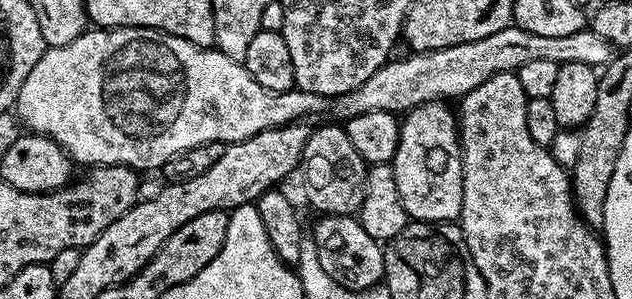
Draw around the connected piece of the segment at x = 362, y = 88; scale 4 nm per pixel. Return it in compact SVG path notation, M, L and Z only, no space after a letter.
M511 25L500 29L500 33L492 33L492 37L484 37L480 41L468 41L467 43L452 45L451 47L436 49L435 51L406 53L403 59L397 59L397 57L391 58L380 69L376 69L376 73L372 73L372 77L368 77L368 81L364 81L364 85L360 85L343 95L333 96L333 99L331 99L331 96L328 95L308 93L307 91L297 89L289 91L269 91L268 89L264 89L260 85L260 81L253 79L248 73L246 66L239 62L239 60L228 57L224 52L217 49L197 47L196 45L192 45L192 41L188 41L184 37L176 37L166 31L157 31L155 27L88 29L83 35L76 37L76 41L72 41L68 45L46 48L46 52L40 57L40 61L36 61L32 73L28 73L28 77L24 77L24 85L20 85L20 93L16 100L16 115L23 128L29 129L35 135L46 135L52 141L56 141L61 145L75 164L120 165L121 167L133 167L139 173L145 173L145 171L157 172L172 157L176 157L180 153L184 153L201 143L221 143L223 145L239 143L261 131L267 131L273 127L285 127L288 123L305 120L307 118L305 115L322 115L329 109L330 103L334 103L334 115L338 118L335 120L338 121L345 121L356 117L360 113L372 113L373 111L405 113L414 107L419 107L422 103L451 101L450 99L454 99L454 101L461 100L462 96L472 89L476 89L476 85L484 85L484 81L488 81L488 77L496 77L496 73L504 73L505 71L517 73L520 65L528 65L528 61L552 61L559 65L571 63L572 61L580 61L589 67L602 69L614 58L615 54L616 49L611 43L604 41L604 37L600 37L600 33L596 33L593 29L583 29L576 33L568 33L568 37L539 37L537 33L528 33L528 29L520 29L516 25Z

